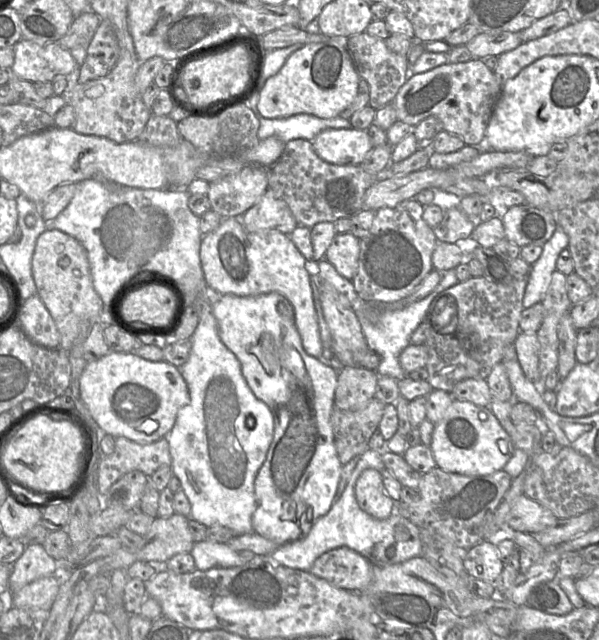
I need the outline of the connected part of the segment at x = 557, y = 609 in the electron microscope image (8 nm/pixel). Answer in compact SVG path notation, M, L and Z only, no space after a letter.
M557 579L541 582L534 586L524 605L554 615L566 615L574 609Z

